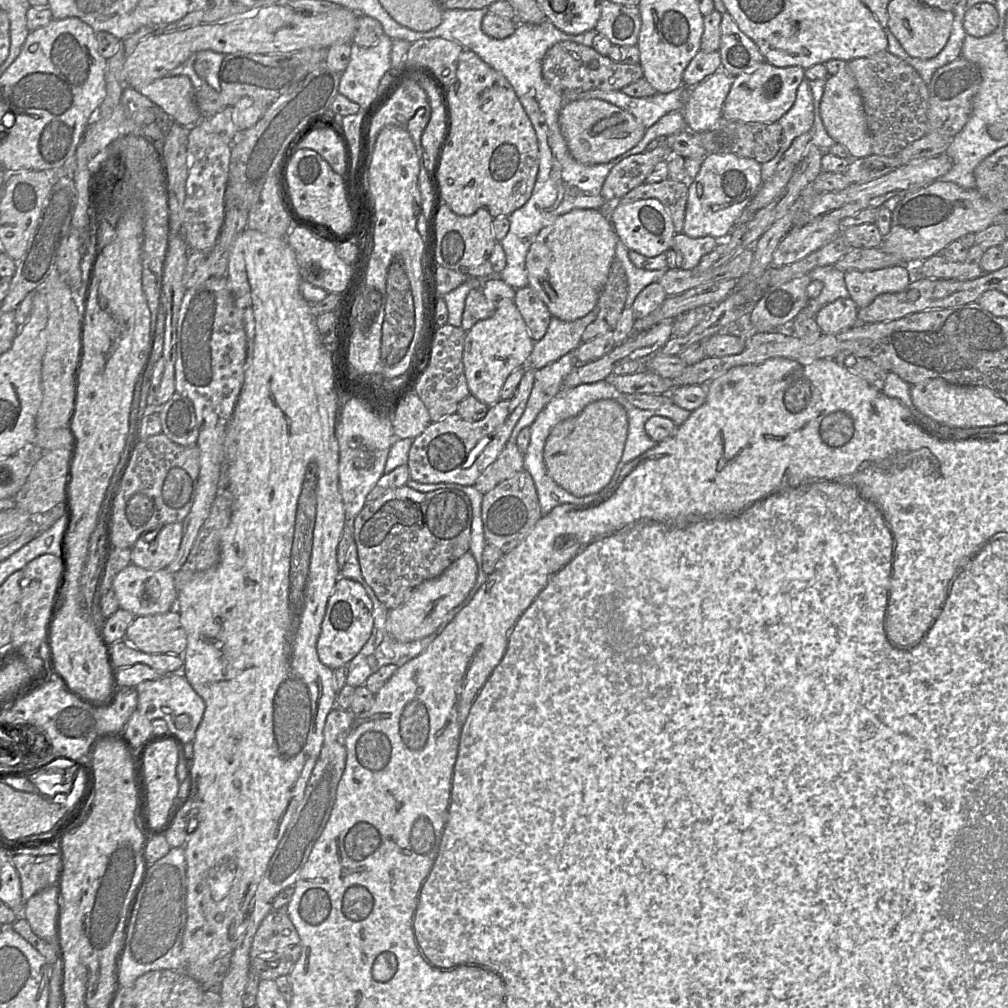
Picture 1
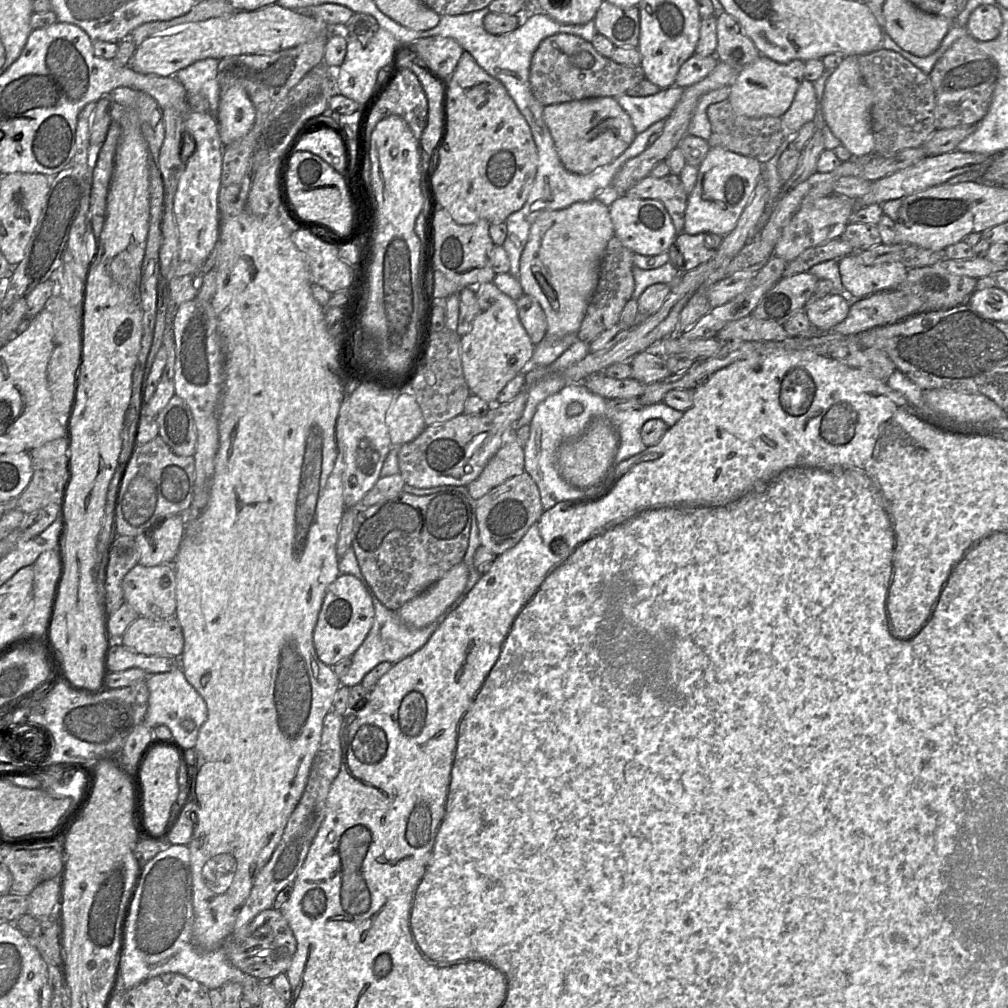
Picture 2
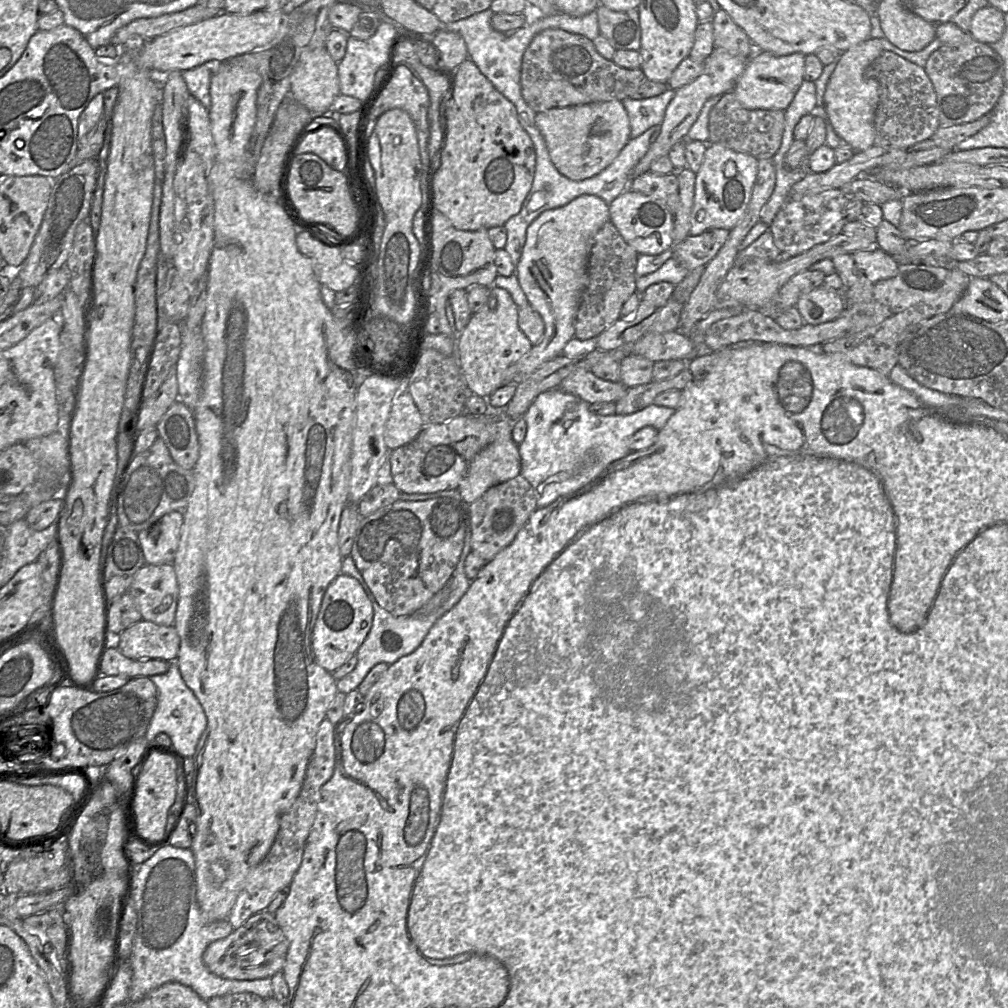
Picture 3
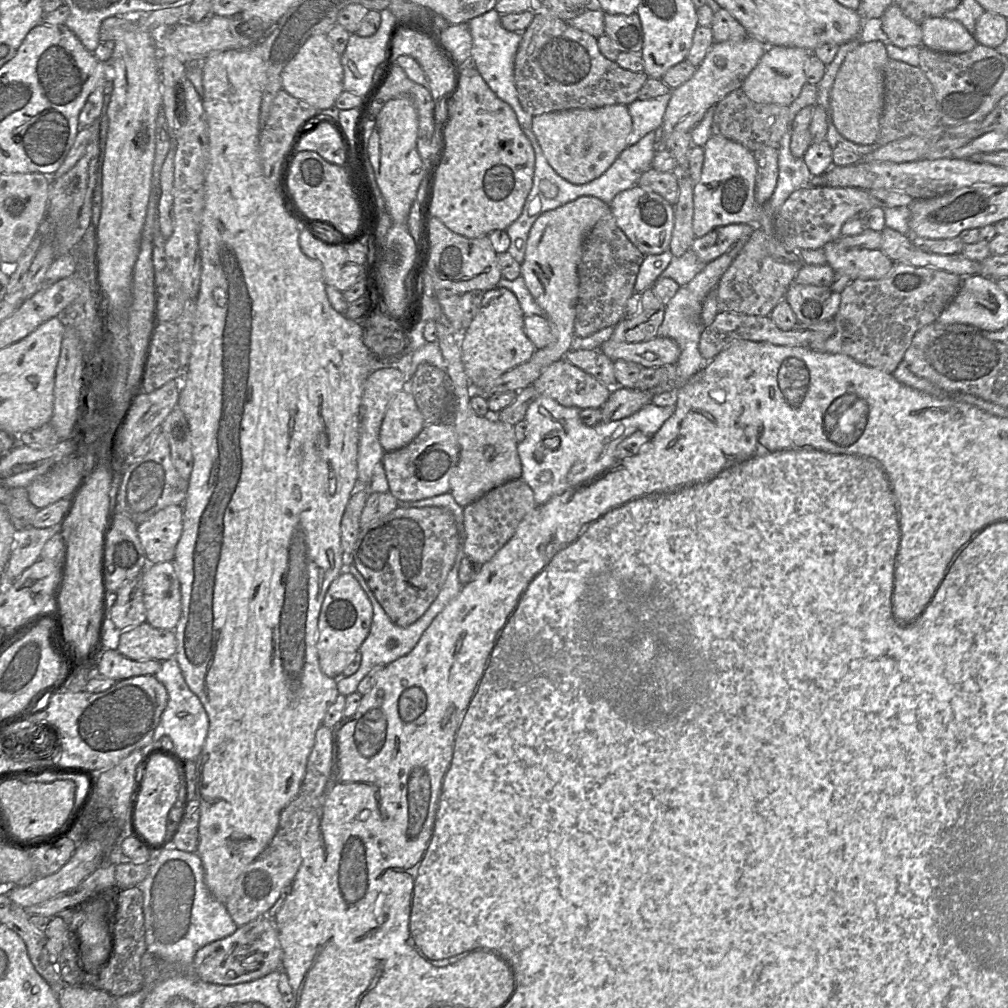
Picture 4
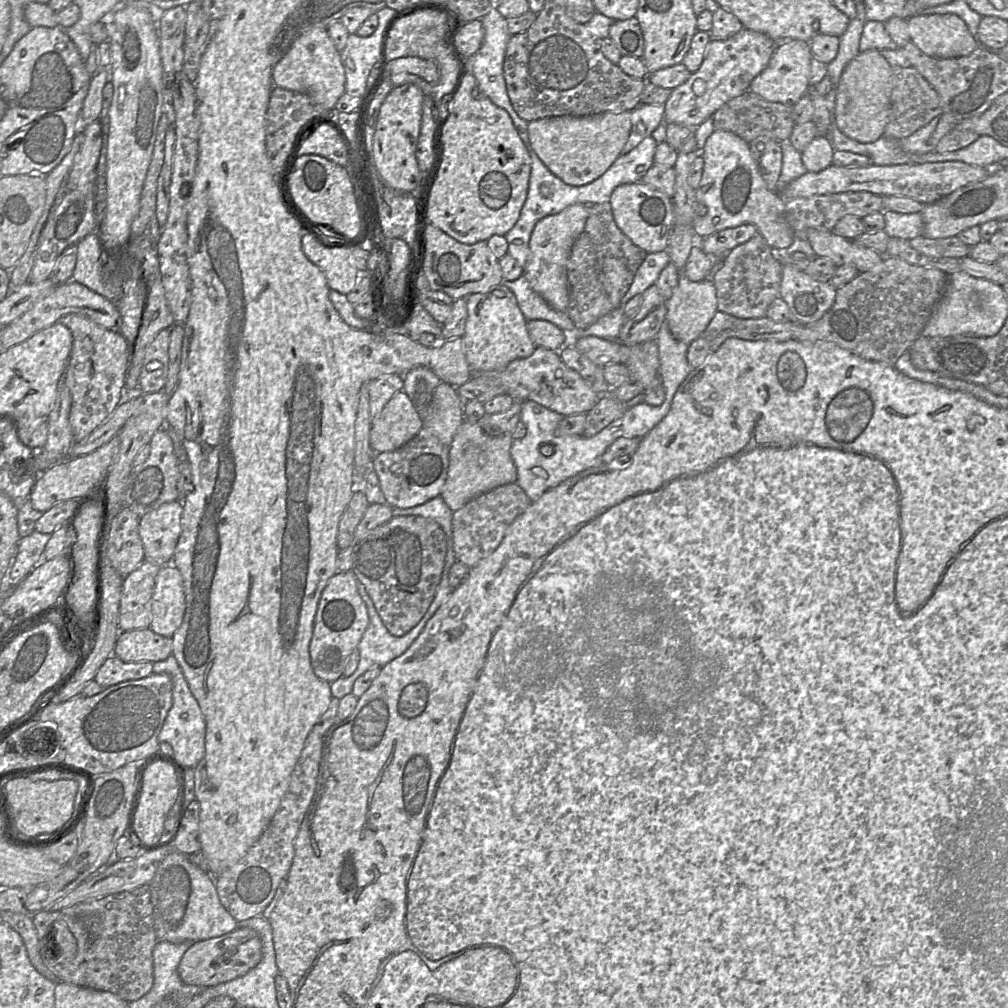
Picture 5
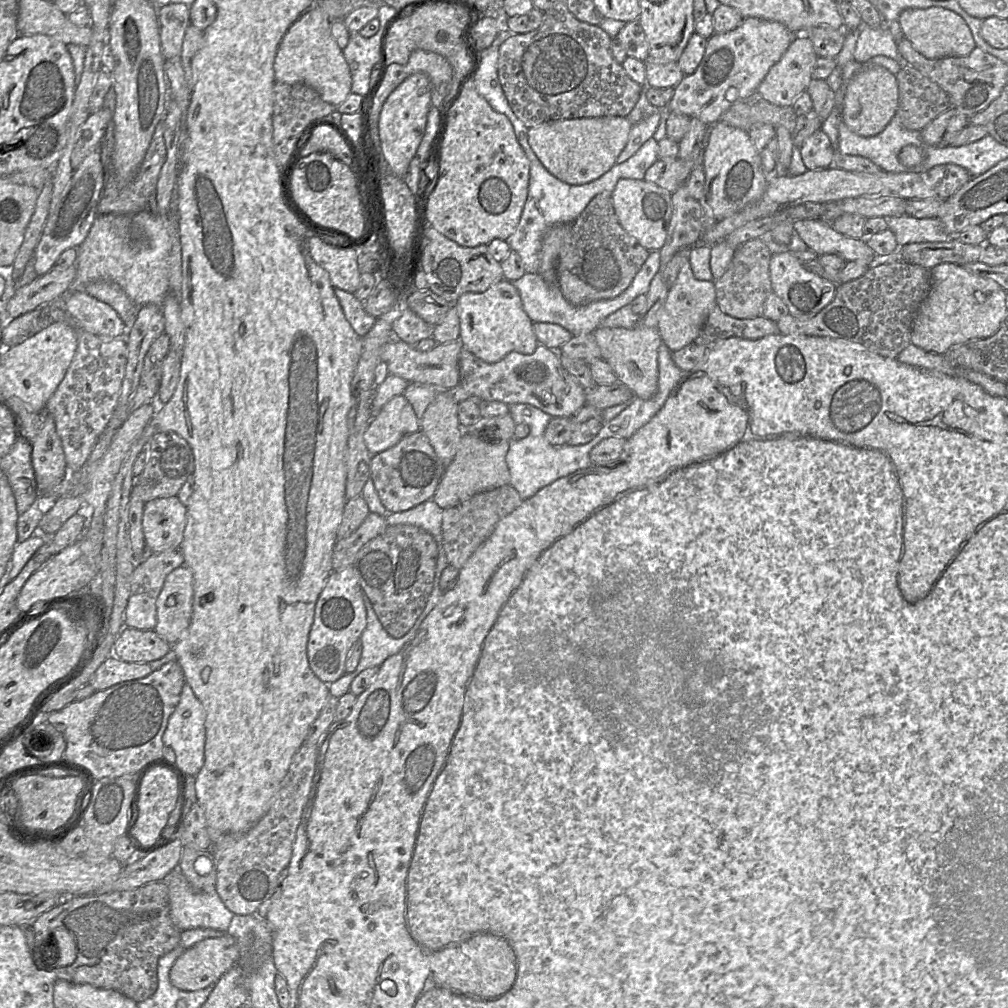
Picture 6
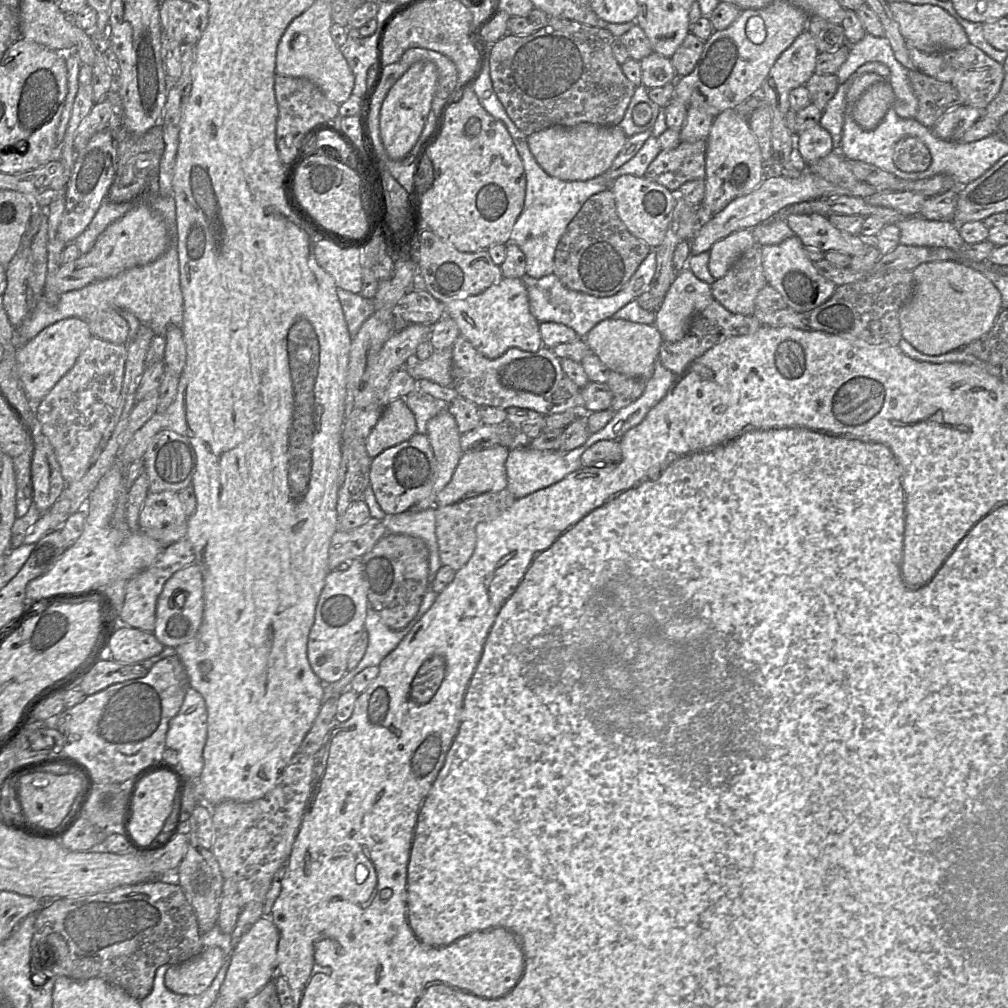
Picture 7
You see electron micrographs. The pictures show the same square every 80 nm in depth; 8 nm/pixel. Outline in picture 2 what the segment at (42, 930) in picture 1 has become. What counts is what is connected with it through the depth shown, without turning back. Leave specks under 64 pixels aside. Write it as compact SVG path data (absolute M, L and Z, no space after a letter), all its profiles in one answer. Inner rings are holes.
M49 879L38 884L28 895L28 914L32 915L35 918L40 917L55 917L56 922L56 914L57 911L61 907L61 883L60 879Z

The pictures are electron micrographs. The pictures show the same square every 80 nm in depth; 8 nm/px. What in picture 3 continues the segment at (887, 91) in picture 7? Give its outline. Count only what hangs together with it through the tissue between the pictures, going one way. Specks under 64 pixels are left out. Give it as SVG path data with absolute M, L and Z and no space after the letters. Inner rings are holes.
M870 38L842 52L824 93L826 113L834 131L855 152L864 151L874 145L874 117L879 103L879 86L869 68L883 51L881 39Z

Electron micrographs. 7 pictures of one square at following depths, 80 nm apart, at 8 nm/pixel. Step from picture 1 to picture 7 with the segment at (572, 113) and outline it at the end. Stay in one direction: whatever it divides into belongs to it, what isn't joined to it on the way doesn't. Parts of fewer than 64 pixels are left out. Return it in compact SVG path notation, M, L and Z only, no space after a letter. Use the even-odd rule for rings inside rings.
M580 123L573 127L552 126L527 136L531 153L540 167L550 176L564 181L586 181L611 169L628 137L617 126Z

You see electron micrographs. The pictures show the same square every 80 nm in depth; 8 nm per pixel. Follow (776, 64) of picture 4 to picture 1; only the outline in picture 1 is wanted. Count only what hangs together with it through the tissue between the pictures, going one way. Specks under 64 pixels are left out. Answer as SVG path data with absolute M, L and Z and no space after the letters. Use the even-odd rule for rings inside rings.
M767 61L749 72L737 75L724 101L722 116L747 123L777 122L794 104L797 88L804 77L800 66L776 67Z

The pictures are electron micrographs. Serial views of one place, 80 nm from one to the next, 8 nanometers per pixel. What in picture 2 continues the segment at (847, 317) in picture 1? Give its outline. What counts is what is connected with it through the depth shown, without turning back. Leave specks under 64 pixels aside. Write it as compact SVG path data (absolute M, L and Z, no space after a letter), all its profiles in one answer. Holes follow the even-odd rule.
M830 293L822 297L813 296L803 311L813 328L829 331L847 317L850 305L851 299L847 295Z

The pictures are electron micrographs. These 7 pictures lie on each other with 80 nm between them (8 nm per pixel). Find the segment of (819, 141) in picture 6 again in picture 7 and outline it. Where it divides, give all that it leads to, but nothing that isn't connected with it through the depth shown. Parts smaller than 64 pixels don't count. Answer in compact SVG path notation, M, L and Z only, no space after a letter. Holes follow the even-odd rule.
M820 123L799 133L795 141L807 165L811 165L835 150L830 133Z

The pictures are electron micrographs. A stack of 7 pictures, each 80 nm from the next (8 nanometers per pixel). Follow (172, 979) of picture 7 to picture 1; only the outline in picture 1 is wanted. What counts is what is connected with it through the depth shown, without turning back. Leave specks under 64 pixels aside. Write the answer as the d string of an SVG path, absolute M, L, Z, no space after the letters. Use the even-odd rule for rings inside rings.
M284 909L271 910L260 923L250 949L250 967L260 979L275 980L290 973L301 954L300 937Z

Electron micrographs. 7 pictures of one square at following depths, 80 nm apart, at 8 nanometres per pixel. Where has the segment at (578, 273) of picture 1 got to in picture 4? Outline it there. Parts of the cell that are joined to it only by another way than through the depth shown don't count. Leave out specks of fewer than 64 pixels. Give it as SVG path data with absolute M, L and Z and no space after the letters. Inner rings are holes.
M581 196L556 209L543 213L533 223L528 239L521 276L543 315L550 322L554 339L546 347L537 349L533 356L482 388L473 388L473 394L482 394L486 399L494 394L518 392L531 385L542 371L555 361L564 359L571 350L574 339L575 306L579 290L578 263L583 242L595 223L609 210L610 206L594 196Z

